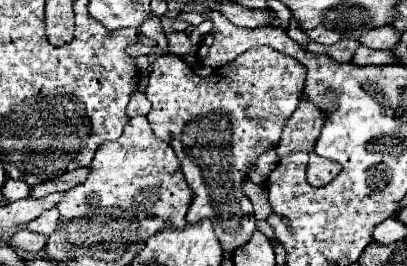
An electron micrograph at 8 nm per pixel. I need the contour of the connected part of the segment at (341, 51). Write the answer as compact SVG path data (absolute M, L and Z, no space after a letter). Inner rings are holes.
M343 39L343 41L335 43L335 45L319 45L319 43L311 41L311 43L307 45L307 51L309 51L309 53L327 55L327 57L339 61L339 63L349 63L357 47L359 47L359 43L357 43L357 41L351 41L351 39Z

